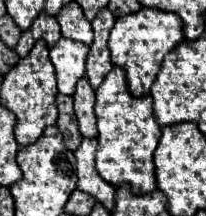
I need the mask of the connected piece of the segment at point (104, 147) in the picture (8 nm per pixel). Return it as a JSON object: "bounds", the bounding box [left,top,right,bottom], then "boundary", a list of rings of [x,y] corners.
{"bounds":[97,67,161,195],"boundary":[[[113,67],[113,71],[105,77],[105,81],[97,89],[97,171],[99,175],[109,181],[111,185],[131,183],[133,193],[143,195],[157,187],[155,181],[155,165],[153,165],[153,151],[161,137],[161,127],[153,117],[153,101],[151,97],[135,97],[127,89],[127,79],[123,69]]]}

